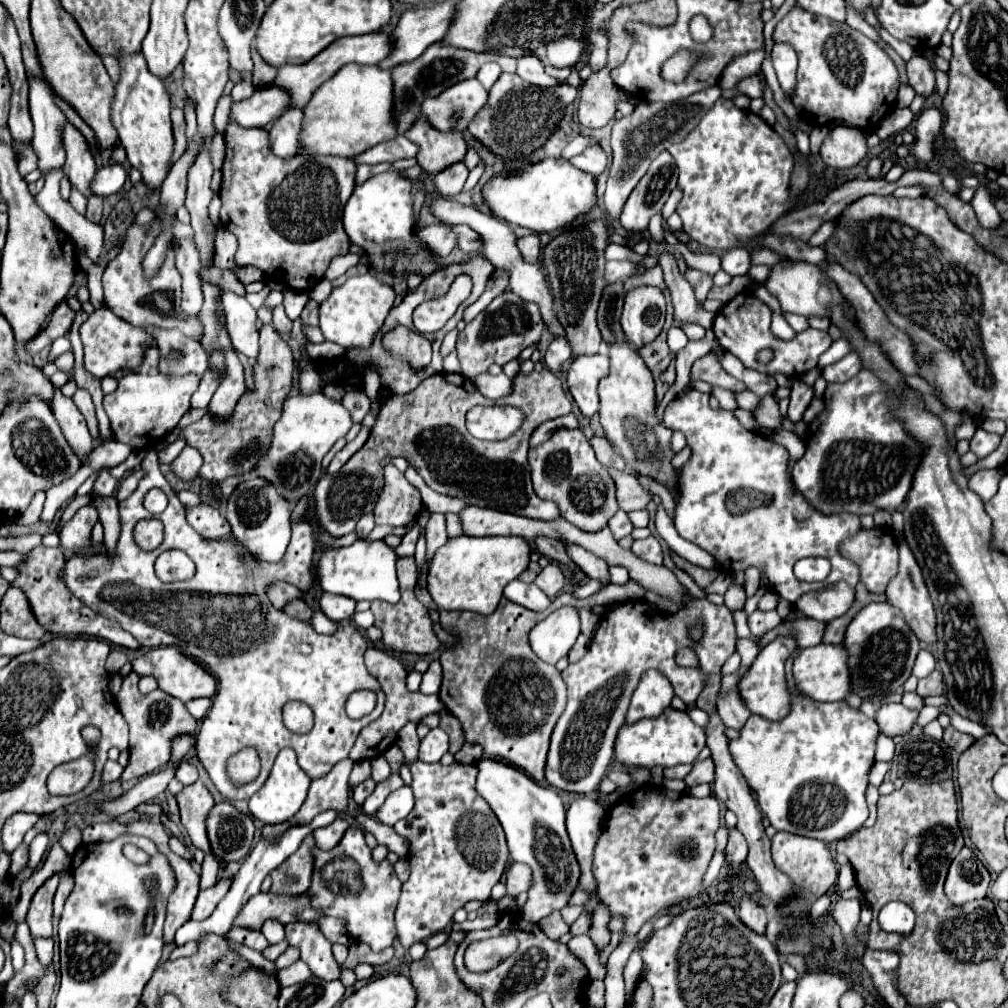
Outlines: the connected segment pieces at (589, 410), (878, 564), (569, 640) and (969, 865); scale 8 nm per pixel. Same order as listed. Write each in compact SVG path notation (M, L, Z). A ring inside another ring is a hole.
M592 355L578 357L568 371L568 389L580 407L584 417L592 417L598 411L598 381L608 375L608 357Z
M874 527L870 531L866 529L860 529L852 539L844 541L840 545L840 551L856 561L860 565L860 581L866 585L868 591L872 593L884 593L886 591L886 585L888 581L896 575L898 571L898 547L894 543L894 537L892 533L888 533L884 527Z
M566 605L550 613L530 631L530 647L542 661L556 665L560 657L568 655L578 635L580 635L578 609Z
M964 847L950 865L944 885L946 897L954 905L964 905L968 901L984 899L988 893L986 891L988 885L990 885L990 873L974 857L974 853L968 847Z

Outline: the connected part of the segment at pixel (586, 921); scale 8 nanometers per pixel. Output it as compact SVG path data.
M582 913L572 925L570 925L570 931L574 935L582 935L582 933L588 933L588 927L592 923L592 917L588 917L588 913Z

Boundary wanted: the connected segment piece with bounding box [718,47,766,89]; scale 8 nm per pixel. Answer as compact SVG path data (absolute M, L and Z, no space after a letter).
M766 47L758 49L758 51L752 51L752 53L746 53L746 55L740 55L736 57L722 73L722 79L720 79L720 87L722 89L734 89L736 83L746 77L746 75L756 75L762 61L764 61L764 55L766 55Z

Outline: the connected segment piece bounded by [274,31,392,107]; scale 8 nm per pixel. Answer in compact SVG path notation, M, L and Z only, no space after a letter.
M386 31L380 33L370 33L370 35L356 35L356 37L342 37L340 41L334 41L328 49L324 49L324 53L318 53L312 61L304 63L304 65L284 65L278 69L276 75L276 85L284 87L290 97L292 97L292 107L304 107L310 97L314 95L314 91L328 81L332 75L336 75L336 71L340 67L344 67L346 63L362 63L362 65L378 65L378 61L384 61L384 57L388 57L388 53L392 53L392 35Z

